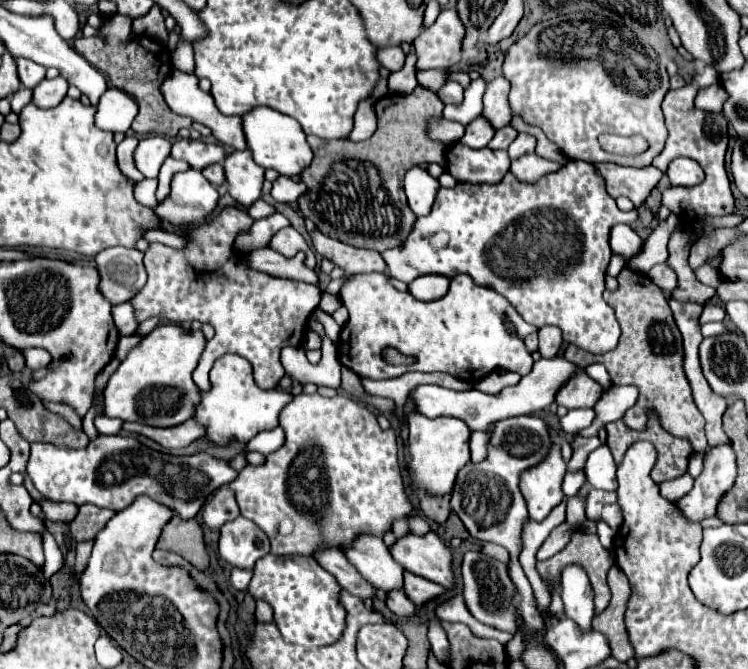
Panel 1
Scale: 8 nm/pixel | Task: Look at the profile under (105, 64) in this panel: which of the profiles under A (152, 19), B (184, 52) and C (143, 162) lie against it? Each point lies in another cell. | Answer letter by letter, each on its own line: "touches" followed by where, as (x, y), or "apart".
A: touches (146, 34)
B: touches (171, 60)
C: touches (160, 135)

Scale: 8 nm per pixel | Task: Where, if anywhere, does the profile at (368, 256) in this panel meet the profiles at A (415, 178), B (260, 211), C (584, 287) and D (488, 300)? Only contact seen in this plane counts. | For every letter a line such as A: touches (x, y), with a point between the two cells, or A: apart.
A: apart
B: apart
C: touches (384, 261)
D: touches (367, 272)

